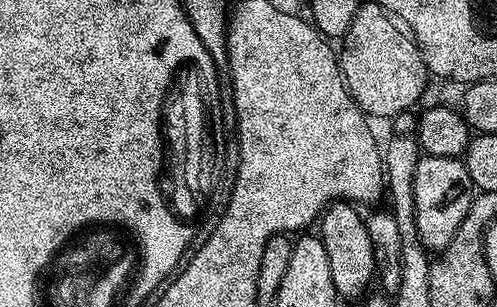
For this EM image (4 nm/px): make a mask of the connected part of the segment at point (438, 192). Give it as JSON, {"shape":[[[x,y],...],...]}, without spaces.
{"shape":[[[421,155],[418,170],[414,170],[414,214],[418,238],[425,249],[442,250],[454,238],[474,195],[474,185],[463,159]]]}

